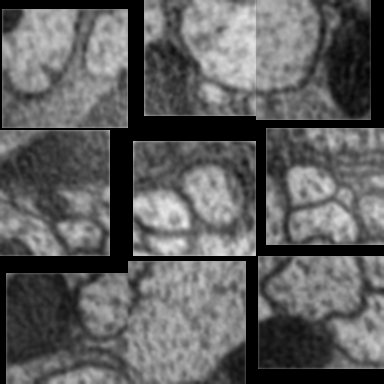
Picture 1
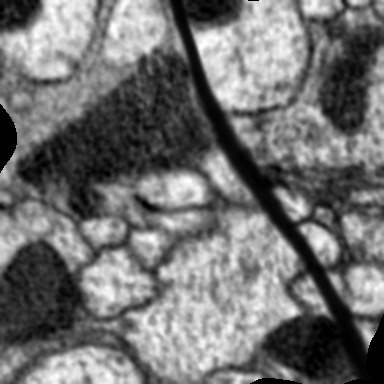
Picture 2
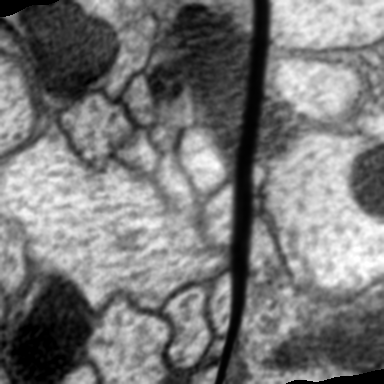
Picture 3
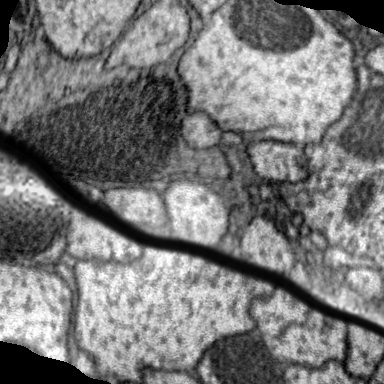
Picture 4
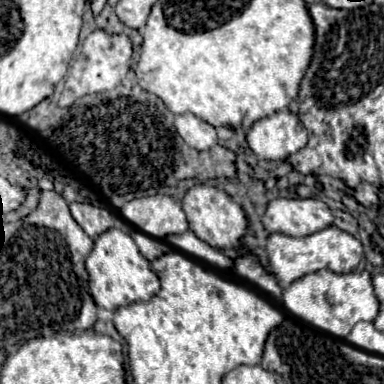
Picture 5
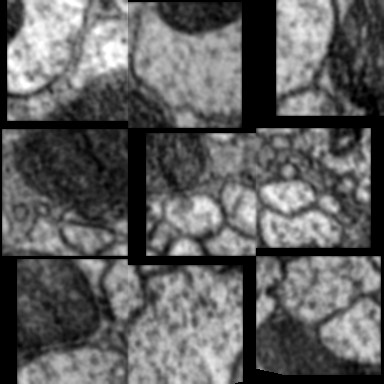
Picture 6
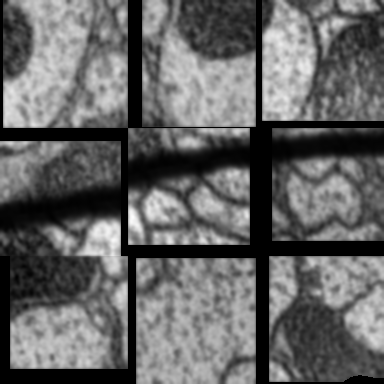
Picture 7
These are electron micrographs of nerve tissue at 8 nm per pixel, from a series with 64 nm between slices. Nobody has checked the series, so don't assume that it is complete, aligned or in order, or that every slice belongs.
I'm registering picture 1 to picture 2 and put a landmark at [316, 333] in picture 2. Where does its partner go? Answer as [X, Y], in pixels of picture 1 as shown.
[290, 336]

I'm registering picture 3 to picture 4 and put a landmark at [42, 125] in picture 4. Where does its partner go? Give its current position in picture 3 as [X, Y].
[234, 32]

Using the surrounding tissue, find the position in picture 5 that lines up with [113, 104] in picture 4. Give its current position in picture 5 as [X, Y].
[92, 124]

